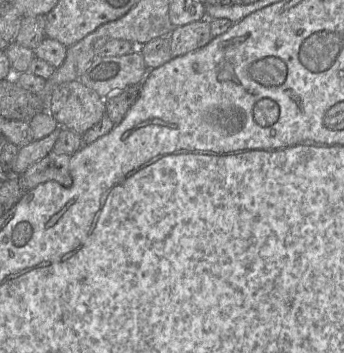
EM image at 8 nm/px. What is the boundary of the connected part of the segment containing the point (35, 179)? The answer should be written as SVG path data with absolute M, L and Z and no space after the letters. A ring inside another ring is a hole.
M50 152L18 176L21 188L26 192L48 181L70 186L72 184L70 159L71 155Z

